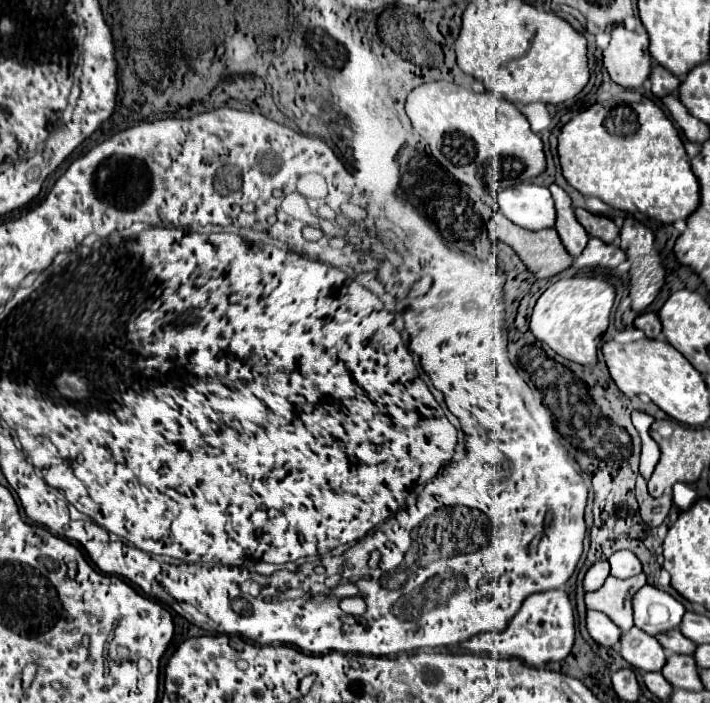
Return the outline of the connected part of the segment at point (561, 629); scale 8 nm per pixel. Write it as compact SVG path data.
M543 591L529 595L523 601L521 611L511 619L505 631L501 633L479 633L473 635L471 641L461 643L463 649L471 653L487 653L495 659L503 657L519 657L527 665L541 667L551 661L561 661L569 655L575 641L575 619L573 619L573 607L569 603L569 597L565 591Z

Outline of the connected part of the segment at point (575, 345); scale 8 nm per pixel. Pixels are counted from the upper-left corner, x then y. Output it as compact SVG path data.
M595 277L559 279L537 299L531 315L531 333L561 357L581 363L585 367L595 367L597 347L601 343L599 339L607 331L613 301L615 287L603 279Z

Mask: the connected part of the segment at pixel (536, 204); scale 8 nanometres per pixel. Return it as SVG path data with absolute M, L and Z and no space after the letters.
M521 183L519 187L511 187L511 189L503 189L497 193L497 201L499 201L499 211L511 219L513 223L517 223L519 227L525 229L547 229L555 225L555 207L553 207L553 199L547 187L541 185L533 185L533 183Z

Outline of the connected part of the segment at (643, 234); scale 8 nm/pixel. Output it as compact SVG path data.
M627 217L623 227L621 227L621 249L627 253L627 259L633 259L631 269L629 269L629 275L631 275L629 297L633 301L631 307L633 307L635 313L643 313L653 303L653 299L657 297L657 293L661 291L661 287L665 283L665 269L663 269L661 257L659 257L659 253L655 249L653 231L647 229L643 223L639 223L637 219Z

